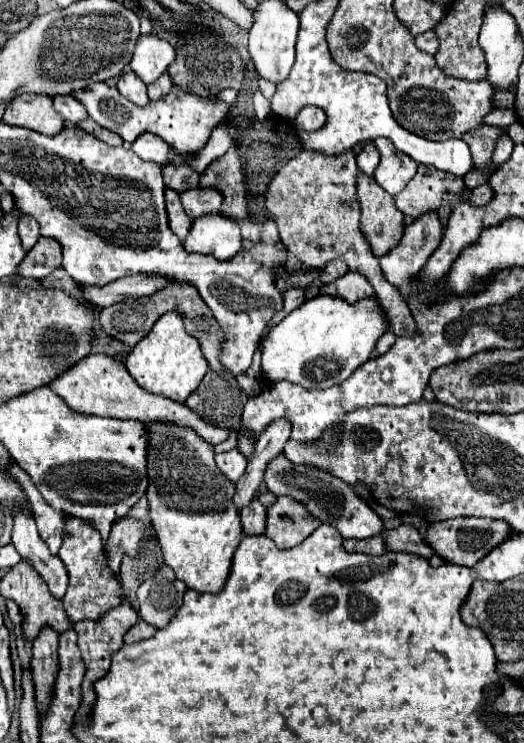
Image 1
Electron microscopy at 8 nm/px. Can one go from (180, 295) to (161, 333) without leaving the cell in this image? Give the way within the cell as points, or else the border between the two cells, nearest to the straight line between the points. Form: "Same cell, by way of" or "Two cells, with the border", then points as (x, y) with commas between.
Two cells, with the border (132, 348), (150, 332), (160, 316), (168, 312), (179, 312), (184, 321), (185, 331), (191, 337), (198, 340), (202, 354), (208, 361), (209, 370)

